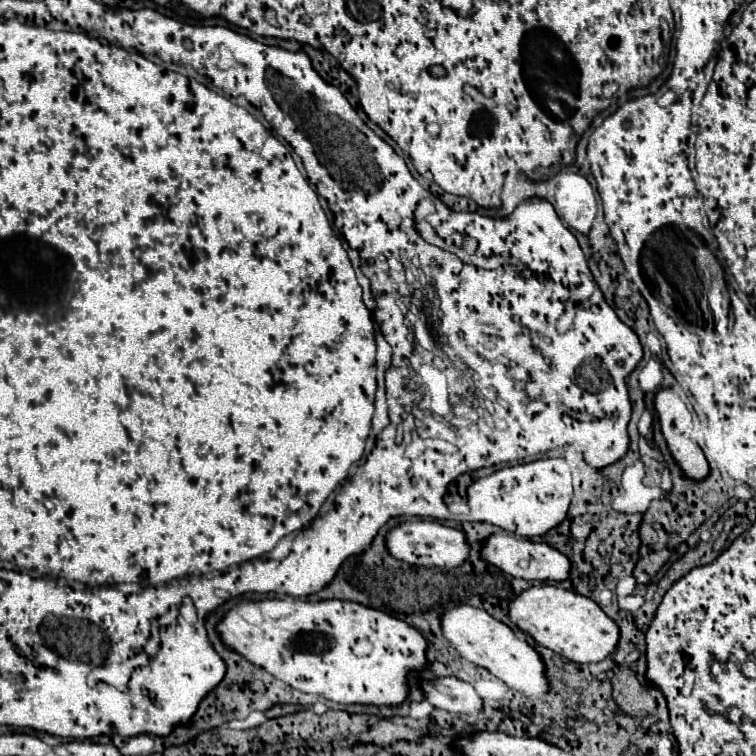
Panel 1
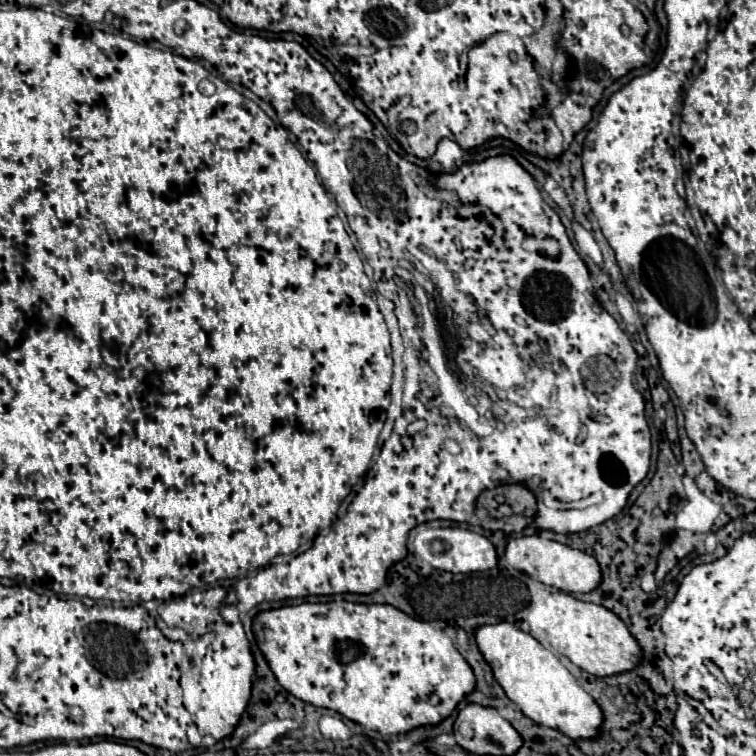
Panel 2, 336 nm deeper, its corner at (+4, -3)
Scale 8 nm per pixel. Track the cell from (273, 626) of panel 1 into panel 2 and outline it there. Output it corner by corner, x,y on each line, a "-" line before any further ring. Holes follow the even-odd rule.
344,599
260,611
252,621
258,649
278,683
296,699
324,707
382,735
406,733
420,725
436,725
474,689
474,673
454,643
426,621
418,621
392,605
364,605

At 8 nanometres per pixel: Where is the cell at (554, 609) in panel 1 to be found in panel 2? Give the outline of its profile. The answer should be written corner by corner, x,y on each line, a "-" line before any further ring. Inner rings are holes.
552,593
542,603
530,607
528,613
530,635
546,649
568,657
574,665
590,675
606,677
630,671
640,661
640,647
630,635
628,627
606,607
578,601
568,593

